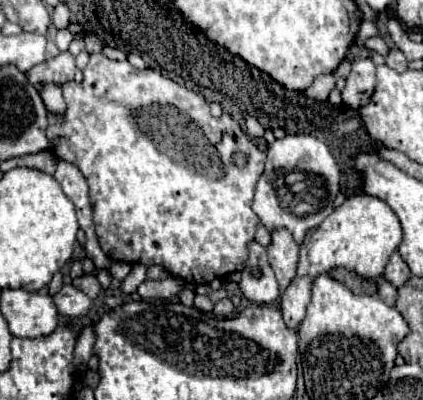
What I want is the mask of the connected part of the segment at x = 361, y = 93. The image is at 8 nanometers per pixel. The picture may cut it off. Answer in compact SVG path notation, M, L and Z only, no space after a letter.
M357 59L351 63L351 73L343 89L343 103L359 109L369 101L375 89L375 65L371 59Z

